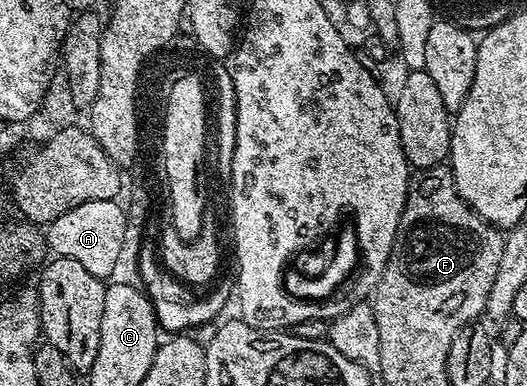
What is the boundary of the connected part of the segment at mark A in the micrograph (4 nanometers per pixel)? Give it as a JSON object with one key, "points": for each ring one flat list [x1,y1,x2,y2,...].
{"points":[[87,201,50,222,46,229,46,245,55,256,74,259,74,263,82,263,90,275,108,279,114,271,127,225,127,216,120,202]]}

